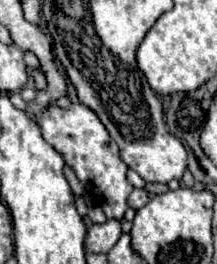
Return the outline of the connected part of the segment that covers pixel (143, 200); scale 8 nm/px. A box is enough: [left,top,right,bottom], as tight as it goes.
[129,188,149,210]

